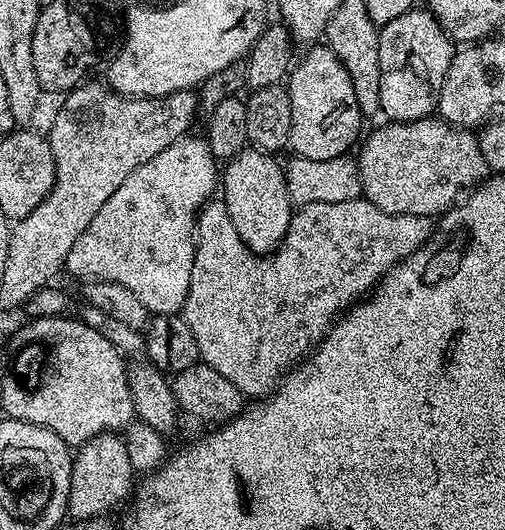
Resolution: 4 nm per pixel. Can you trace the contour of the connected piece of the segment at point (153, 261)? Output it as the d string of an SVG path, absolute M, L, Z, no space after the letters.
M192 135L181 136L170 146L166 146L166 150L162 150L162 154L154 154L154 158L150 158L150 162L142 162L142 166L138 166L138 170L134 170L134 174L130 174L130 178L126 178L126 182L122 182L122 186L118 186L118 190L114 190L114 194L110 194L110 198L106 198L106 206L102 206L102 210L98 210L98 214L94 214L94 222L90 222L90 226L86 226L86 230L82 230L82 234L78 234L78 242L74 242L74 246L70 246L67 271L72 271L76 276L88 276L84 278L112 280L115 284L126 286L126 290L134 290L134 294L138 294L142 306L146 306L149 313L152 314L171 316L183 309L186 294L190 290L190 274L196 253L196 217L200 215L201 208L213 199L215 192L212 191L215 188L217 191L218 188L218 161L212 155L207 139L200 137L199 140L198 137Z

